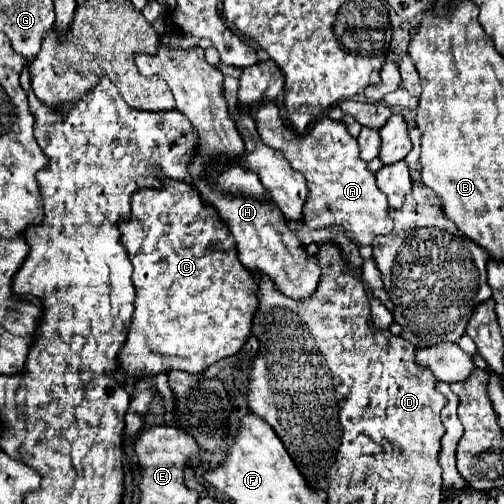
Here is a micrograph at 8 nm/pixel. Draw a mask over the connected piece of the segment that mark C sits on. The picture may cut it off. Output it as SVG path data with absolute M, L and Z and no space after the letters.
M165 178L162 187L138 189L132 195L132 217L140 223L140 233L126 237L124 245L134 265L136 311L128 339L120 351L120 381L126 381L128 375L138 379L172 369L202 373L222 357L236 355L248 341L252 317L258 309L258 301L254 301L254 277L246 269L240 269L236 243L228 225L219 224L216 210L212 209L214 221L210 227L210 217L204 213L206 207L200 201L198 189L184 181Z

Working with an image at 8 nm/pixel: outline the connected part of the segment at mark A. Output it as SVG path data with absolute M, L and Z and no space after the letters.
M268 103L256 115L260 139L288 159L292 169L300 171L308 181L308 201L304 205L304 223L312 229L342 225L360 245L368 245L376 235L392 233L392 219L388 215L388 197L378 189L374 171L360 159L358 141L348 133L342 121L322 117L306 135L298 135L282 125L278 107Z

